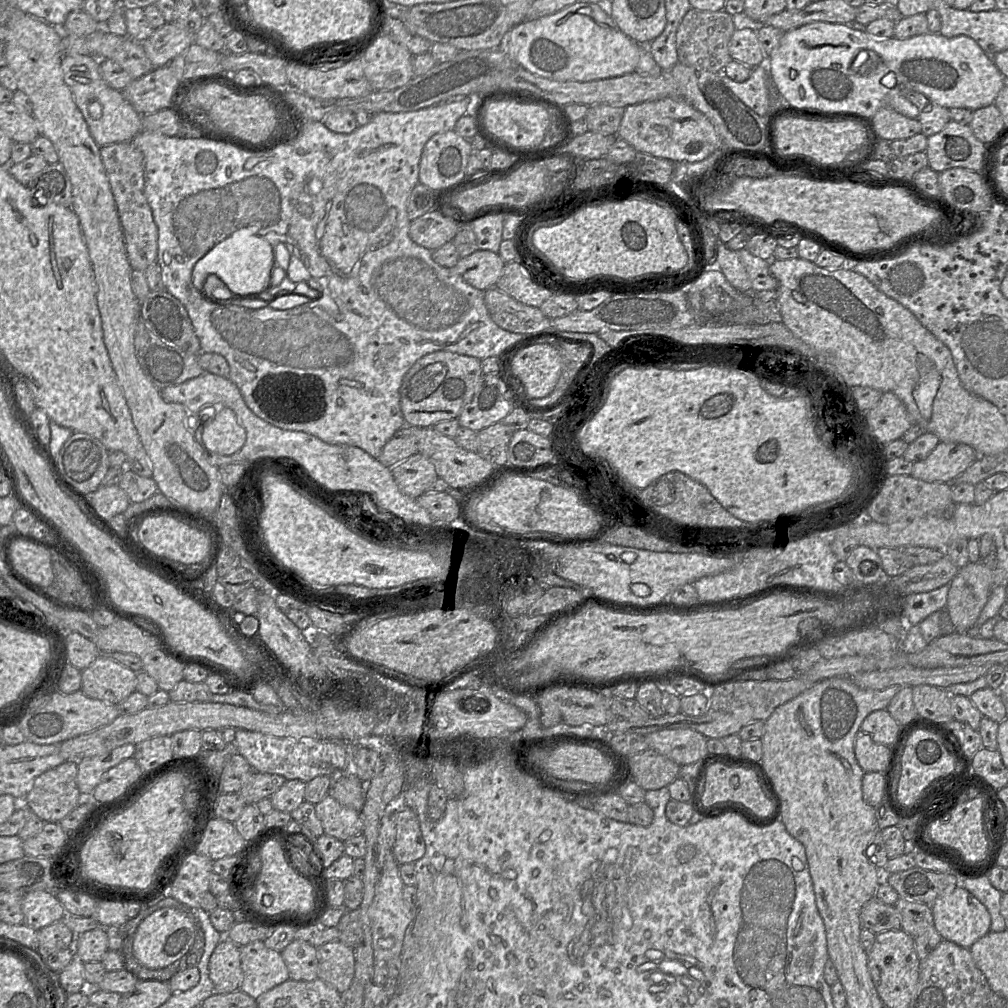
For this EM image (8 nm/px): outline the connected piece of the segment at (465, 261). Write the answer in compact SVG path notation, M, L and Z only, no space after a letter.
M477 250L471 255L460 258L454 266L454 271L469 285L486 291L495 287L505 264L498 253Z

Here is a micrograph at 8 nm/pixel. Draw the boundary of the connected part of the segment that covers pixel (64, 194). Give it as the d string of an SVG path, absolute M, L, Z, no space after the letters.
M60 162L48 164L42 171L36 174L27 187L31 190L34 205L43 206L48 203L56 203L72 207L72 184L64 166Z

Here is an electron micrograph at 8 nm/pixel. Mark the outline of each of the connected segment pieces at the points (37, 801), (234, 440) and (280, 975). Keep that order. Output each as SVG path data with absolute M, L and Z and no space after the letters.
M65 761L45 771L35 779L32 789L26 795L26 805L43 821L59 822L83 800L76 783L77 772L77 761Z
M219 407L215 418L203 429L205 446L213 453L230 456L245 444L246 431L239 424L237 416L228 407Z
M254 941L240 947L240 961L240 990L254 999L290 979L281 952L267 948L263 941Z

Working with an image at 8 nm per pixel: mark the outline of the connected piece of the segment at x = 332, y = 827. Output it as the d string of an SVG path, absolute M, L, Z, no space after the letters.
M329 795L315 805L315 811L326 835L346 841L363 831L361 811L343 806Z

